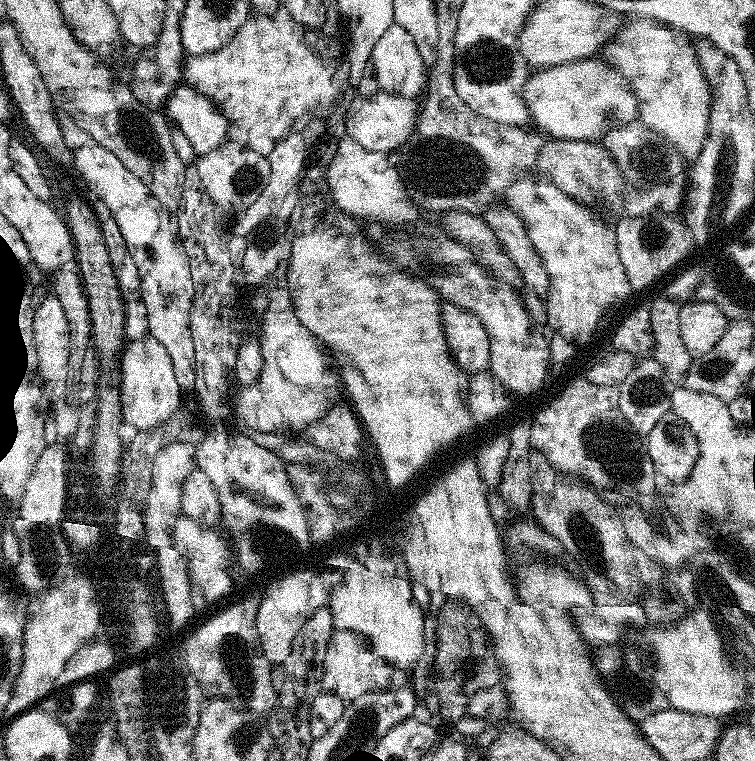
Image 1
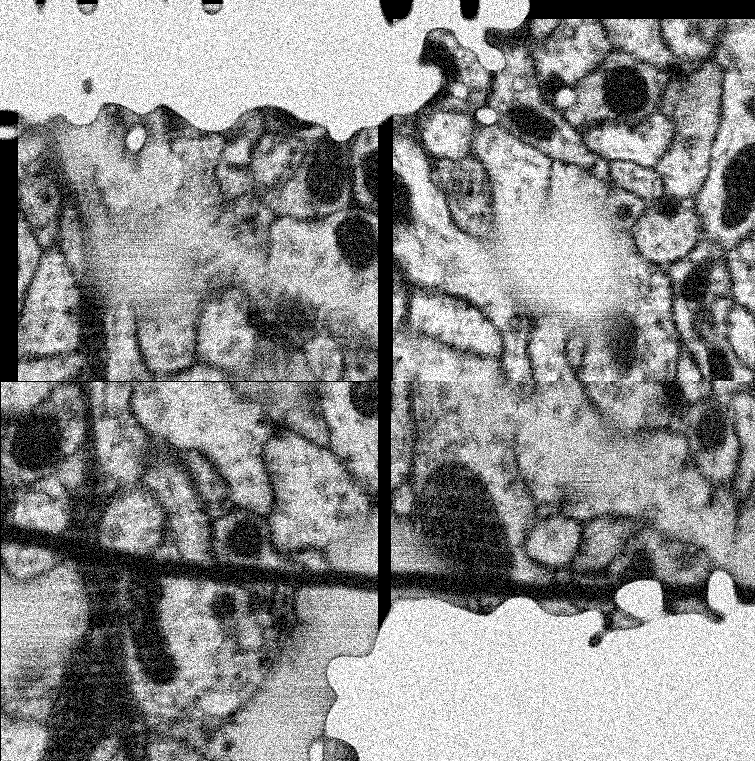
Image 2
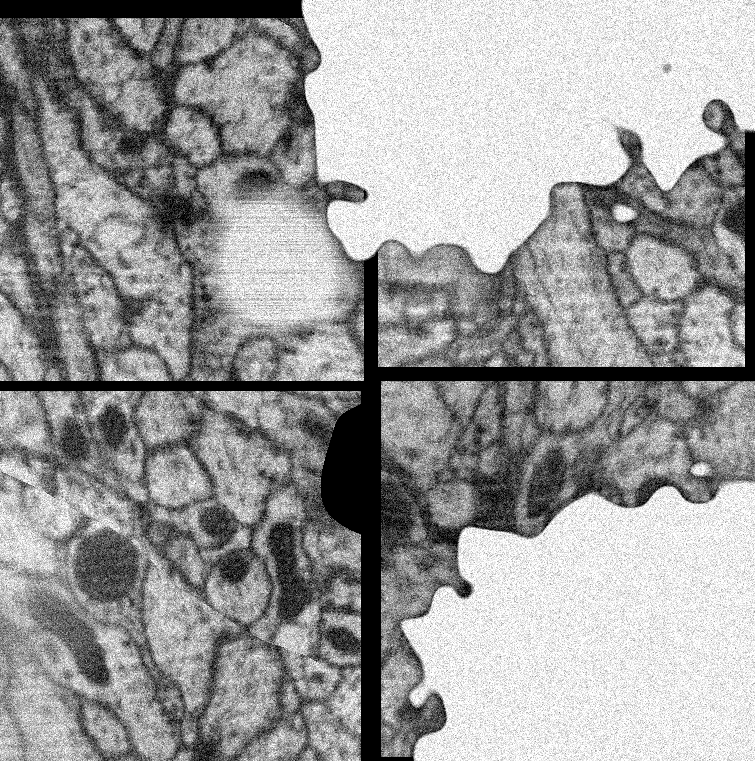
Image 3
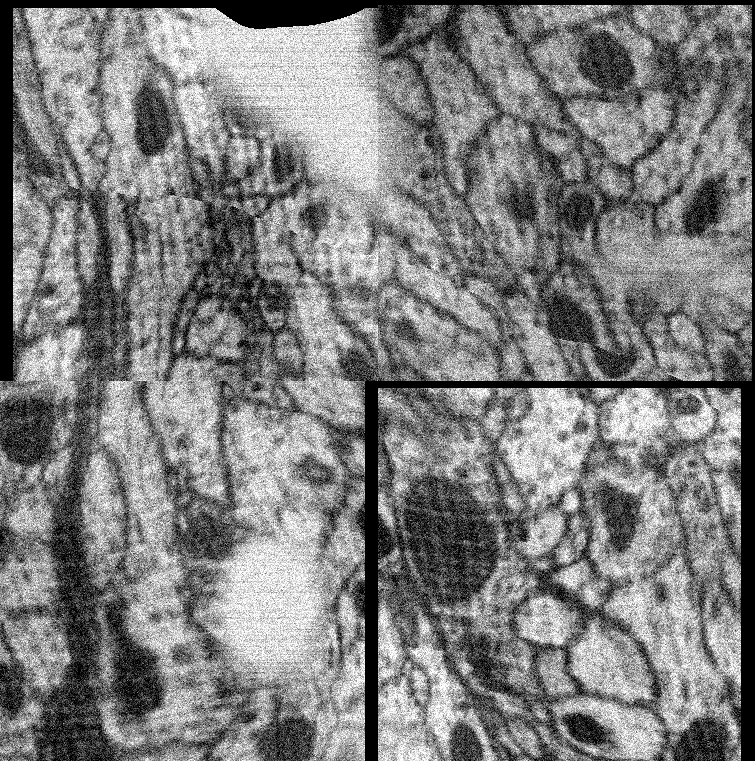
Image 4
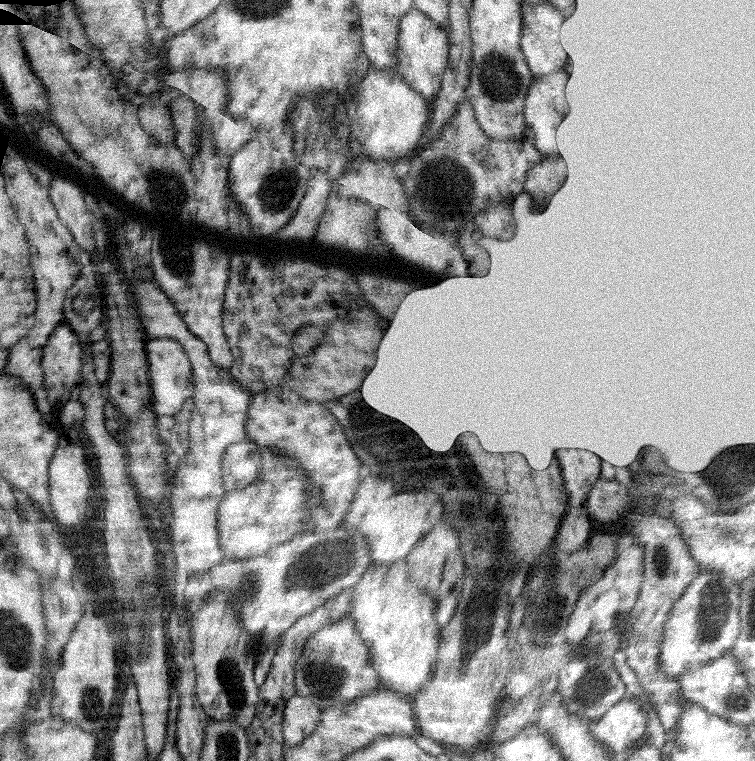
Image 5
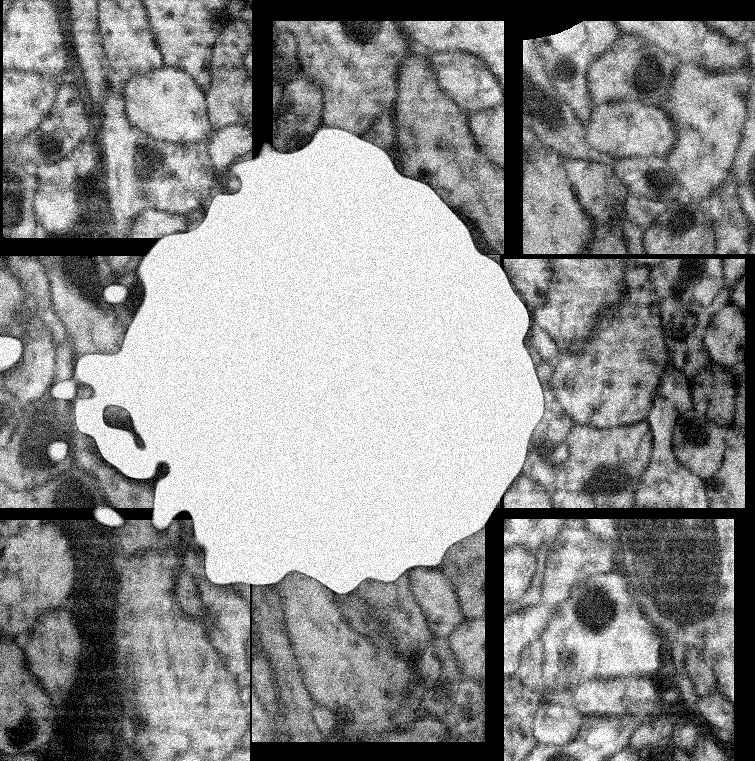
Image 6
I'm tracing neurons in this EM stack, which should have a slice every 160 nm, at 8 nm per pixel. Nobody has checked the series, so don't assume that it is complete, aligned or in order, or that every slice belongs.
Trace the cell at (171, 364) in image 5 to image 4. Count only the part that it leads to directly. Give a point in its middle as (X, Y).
(188, 397)

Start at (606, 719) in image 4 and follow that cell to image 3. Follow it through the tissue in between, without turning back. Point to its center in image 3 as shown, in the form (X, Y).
(657, 322)

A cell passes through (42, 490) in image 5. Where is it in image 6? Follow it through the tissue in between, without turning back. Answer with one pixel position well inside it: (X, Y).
(13, 102)

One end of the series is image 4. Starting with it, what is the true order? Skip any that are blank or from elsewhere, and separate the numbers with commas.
4, 2, 6, 3, 1, 5

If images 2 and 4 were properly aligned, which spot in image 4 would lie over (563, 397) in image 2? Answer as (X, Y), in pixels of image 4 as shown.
(562, 410)

